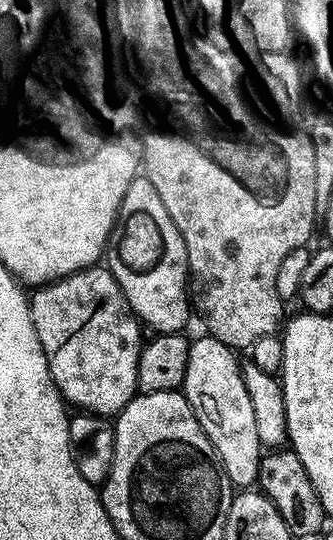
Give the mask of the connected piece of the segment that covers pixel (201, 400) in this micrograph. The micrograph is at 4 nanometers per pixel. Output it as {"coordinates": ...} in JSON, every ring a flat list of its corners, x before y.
{"coordinates":[[203,334,200,340,190,341,186,349,185,378,181,391,186,396,201,430,209,438,215,453,219,455,219,464,232,485,239,490,247,490,258,481,259,462,261,459,261,445,257,436,256,419,253,416,253,405,249,400,249,393,245,390,242,378,241,360,228,344,223,344,216,336]]}

